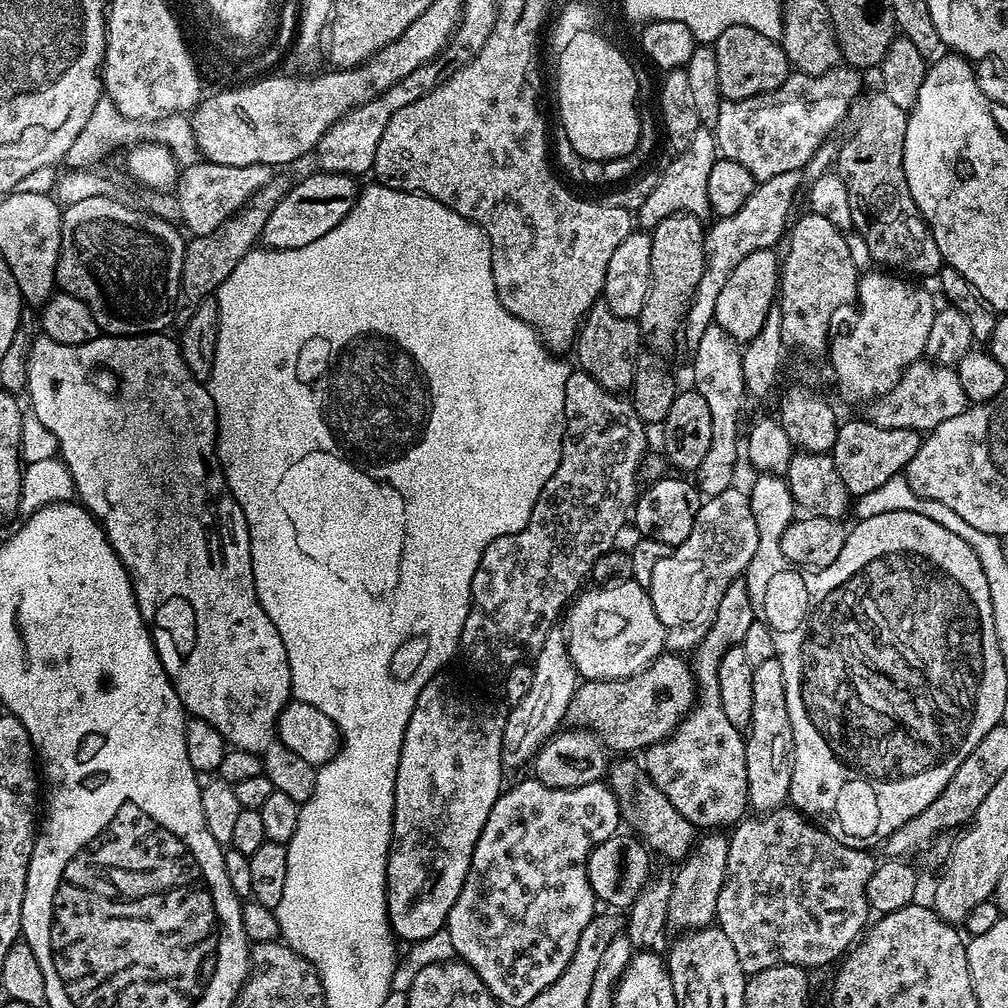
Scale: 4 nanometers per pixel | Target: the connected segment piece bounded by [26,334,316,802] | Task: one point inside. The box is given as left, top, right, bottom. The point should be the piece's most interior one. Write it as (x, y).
(136, 429)

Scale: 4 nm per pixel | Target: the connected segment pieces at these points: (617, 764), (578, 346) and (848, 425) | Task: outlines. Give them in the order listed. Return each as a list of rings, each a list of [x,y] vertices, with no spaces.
[[[613,759],[606,772],[606,783],[620,804],[621,817],[633,828],[629,828],[633,833],[642,837],[643,843],[653,853],[661,852],[668,860],[683,861],[697,843],[698,829],[689,820],[682,818],[678,810],[674,810],[666,794],[662,794],[662,790],[656,788],[643,767],[632,760],[635,759]]]
[[[598,302],[590,309],[585,316],[583,324],[580,325],[580,331],[574,345],[576,360],[583,371],[589,372],[598,383],[606,386],[611,392],[621,394],[627,393],[632,386],[632,379],[636,373],[636,353],[642,348],[642,333],[639,323],[633,318],[622,318],[610,310],[610,306],[603,302]]]
[[[867,418],[843,421],[830,455],[849,497],[870,494],[870,490],[878,490],[882,482],[901,475],[920,449],[921,439],[921,433],[909,428],[879,428]]]

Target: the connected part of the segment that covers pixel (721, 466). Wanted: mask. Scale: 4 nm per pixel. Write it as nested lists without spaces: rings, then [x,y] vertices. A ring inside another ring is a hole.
[[[715,322],[706,328],[702,338],[694,346],[694,390],[703,395],[710,408],[711,440],[702,464],[694,473],[697,487],[705,497],[717,496],[723,490],[733,487],[734,472],[738,454],[740,455],[740,437],[738,422],[740,410],[746,399],[746,384],[743,378],[742,348],[740,342],[728,334]]]

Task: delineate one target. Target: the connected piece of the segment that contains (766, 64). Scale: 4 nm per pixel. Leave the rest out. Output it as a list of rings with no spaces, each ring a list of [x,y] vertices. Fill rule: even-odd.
[[[730,26],[730,30],[722,30],[714,47],[718,58],[718,86],[724,100],[745,100],[766,94],[782,86],[790,74],[788,55],[783,47],[750,26]]]

